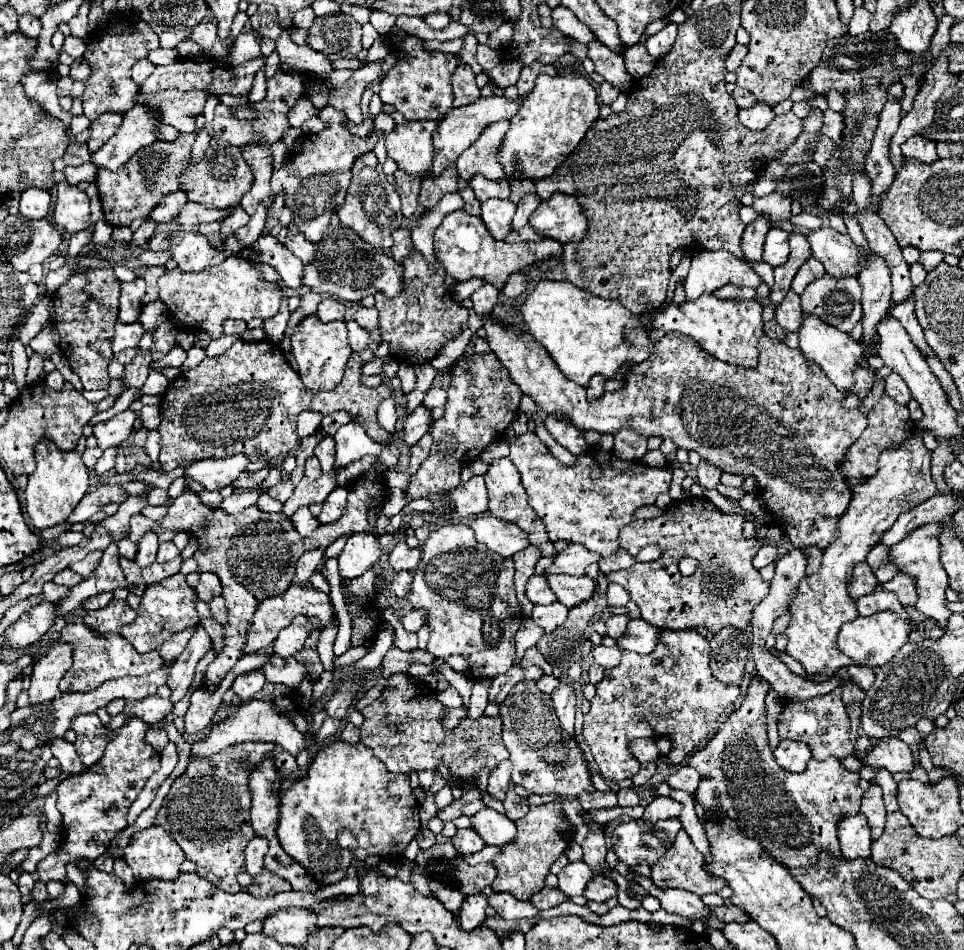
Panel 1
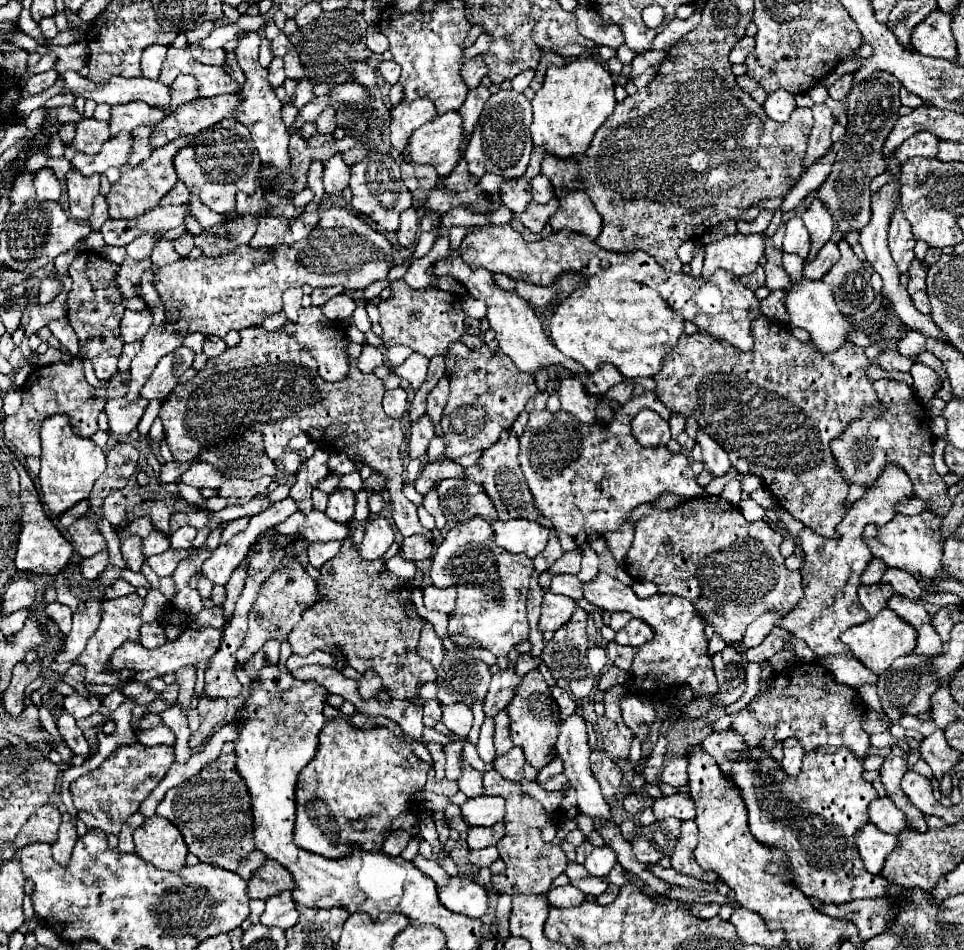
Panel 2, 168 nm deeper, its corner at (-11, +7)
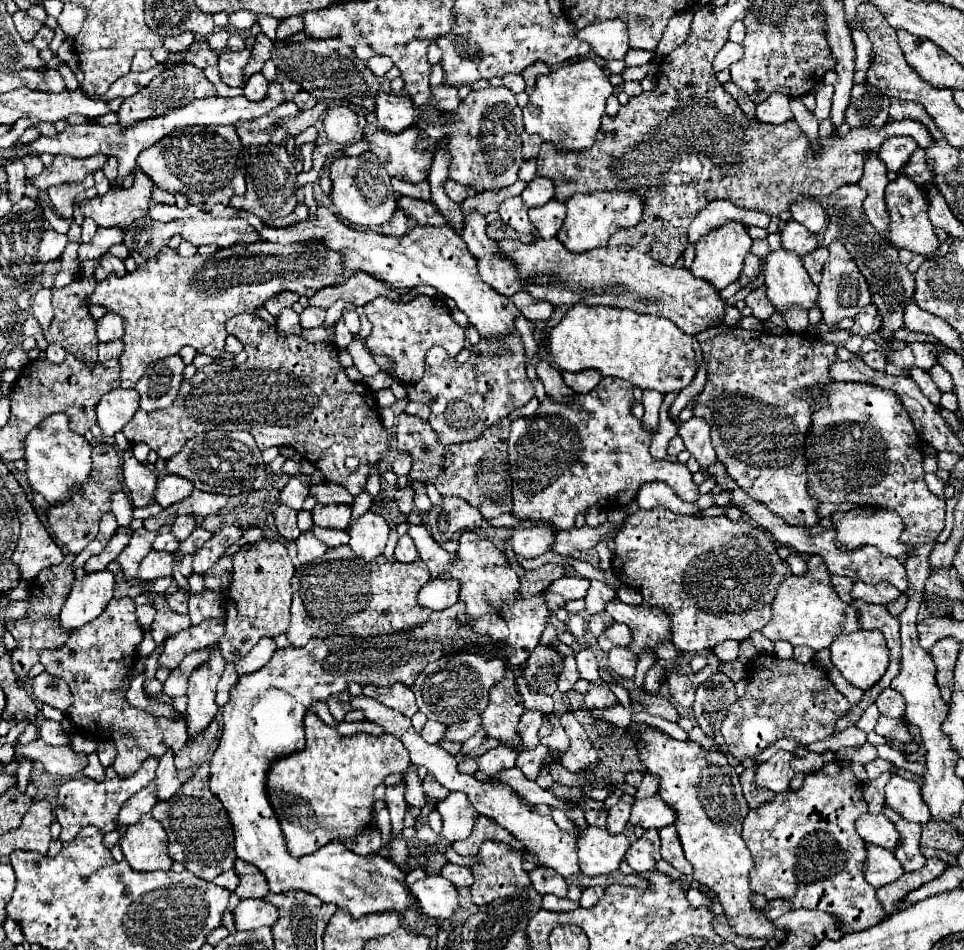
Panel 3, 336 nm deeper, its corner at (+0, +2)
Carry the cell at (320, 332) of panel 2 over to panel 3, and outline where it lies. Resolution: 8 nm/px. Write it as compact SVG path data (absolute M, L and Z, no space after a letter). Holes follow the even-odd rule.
M285 308L279 318L275 328L279 330L281 336L291 336L291 334L301 334L301 324L299 324L299 314L295 314L291 308Z

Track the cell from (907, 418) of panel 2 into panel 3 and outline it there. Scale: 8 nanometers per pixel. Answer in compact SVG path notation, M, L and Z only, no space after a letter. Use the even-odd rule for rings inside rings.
M831 382L831 386L825 386L825 390L829 392L829 404L817 406L813 410L813 426L805 442L809 492L813 498L831 504L845 504L847 498L851 498L855 504L869 504L891 510L905 522L901 542L915 546L935 540L945 526L945 500L931 494L923 480L925 472L921 440L897 394L873 384L857 382Z

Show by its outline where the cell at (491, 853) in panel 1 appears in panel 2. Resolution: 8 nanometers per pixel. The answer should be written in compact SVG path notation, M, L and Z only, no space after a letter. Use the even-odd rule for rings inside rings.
M486 847L486 849L478 849L478 851L470 851L470 855L468 855L468 863L474 869L490 867L496 859L498 859L498 849L496 847Z

